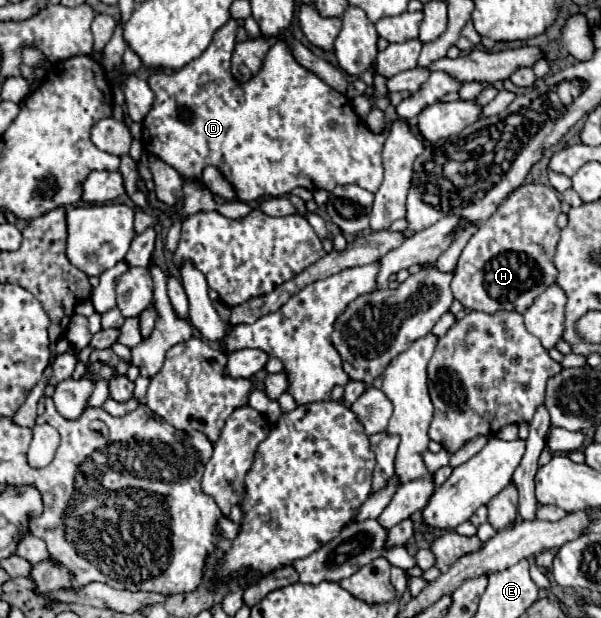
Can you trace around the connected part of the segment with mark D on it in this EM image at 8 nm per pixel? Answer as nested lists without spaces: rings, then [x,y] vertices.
[[[230,19],[216,31],[214,41],[202,57],[190,61],[186,67],[170,75],[158,71],[148,77],[148,85],[156,99],[142,121],[144,151],[160,157],[182,177],[200,177],[206,165],[218,167],[234,187],[236,199],[244,203],[262,197],[284,197],[296,187],[332,191],[336,185],[354,183],[374,193],[382,181],[382,147],[386,135],[372,133],[354,113],[350,99],[328,87],[312,71],[304,69],[292,57],[284,41],[278,41],[268,51],[262,69],[248,79],[246,85],[236,81],[230,67],[230,57],[236,45],[236,27],[236,21]]]

